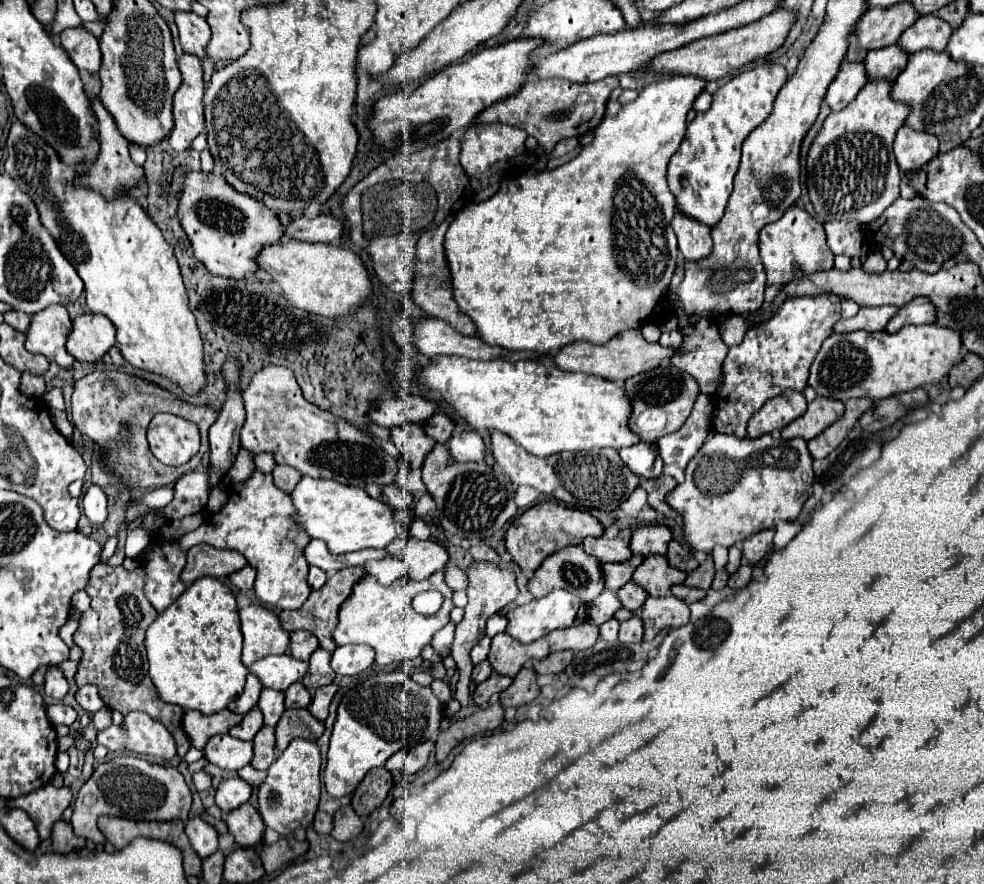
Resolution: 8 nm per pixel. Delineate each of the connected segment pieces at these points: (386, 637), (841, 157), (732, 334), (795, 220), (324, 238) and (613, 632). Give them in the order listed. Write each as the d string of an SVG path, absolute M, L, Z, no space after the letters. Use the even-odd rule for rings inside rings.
M445 568L437 570L433 576L415 582L409 578L395 580L391 586L383 586L375 576L365 574L355 586L351 595L342 604L339 611L339 626L333 632L333 638L339 646L343 644L369 644L375 650L375 663L381 666L399 664L413 660L421 650L431 644L433 634L449 622L449 612L453 608L453 590L445 582ZM423 590L439 590L443 594L443 606L433 616L417 614L411 606L413 596Z
M885 80L867 82L857 94L857 98L851 104L847 104L847 108L843 108L841 112L831 112L825 118L821 130L811 142L807 152L807 190L809 190L811 204L821 220L825 222L857 220L861 224L867 224L879 218L883 210L899 198L901 172L893 154L893 138L895 138L895 132L903 126L903 120L907 118L907 106L895 104L889 98L889 90L891 90L891 82L885 82Z
M729 316L725 324L719 326L719 334L725 340L727 346L737 346L743 342L745 332L749 330L749 318L747 316Z
M799 206L787 208L785 214L759 232L759 252L767 274L767 286L771 284L787 284L795 280L797 272L803 272L805 276L811 276L821 270L833 268L833 252L827 248L825 240L825 228L821 222L811 218L805 210Z
M317 216L317 218L291 218L291 222L285 226L283 236L305 240L305 242L333 242L339 240L343 232L343 224L333 216Z
M609 620L609 622L605 622L605 624L601 624L599 626L599 630L601 630L601 638L603 640L607 640L607 642L617 642L617 632L619 632L619 620Z

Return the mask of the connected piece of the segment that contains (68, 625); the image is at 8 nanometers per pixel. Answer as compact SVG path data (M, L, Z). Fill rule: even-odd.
M70 618L59 630L59 635L69 648L74 644L73 635L78 627L79 622Z

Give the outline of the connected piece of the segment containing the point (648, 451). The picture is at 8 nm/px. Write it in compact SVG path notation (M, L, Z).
M645 442L633 444L629 448L621 448L619 456L629 466L629 470L639 478L657 478L663 470L663 462L659 458L657 448Z

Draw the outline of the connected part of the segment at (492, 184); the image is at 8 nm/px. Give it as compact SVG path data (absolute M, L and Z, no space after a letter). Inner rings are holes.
M471 124L465 132L463 138L463 146L461 146L461 166L465 168L471 186L475 190L475 200L487 200L491 198L497 190L499 190L499 182L505 176L505 172L509 170L509 160L521 156L527 152L525 148L525 140L527 134L519 128L511 128L507 124Z

